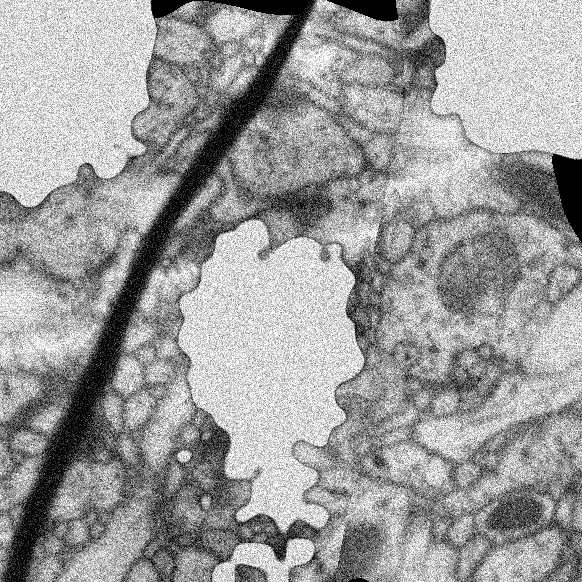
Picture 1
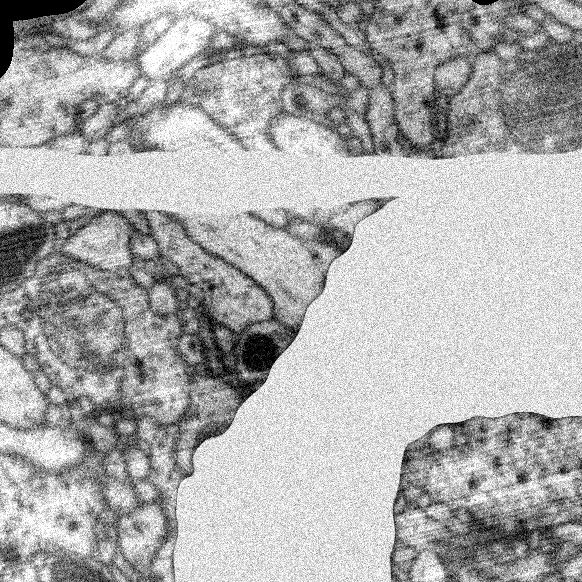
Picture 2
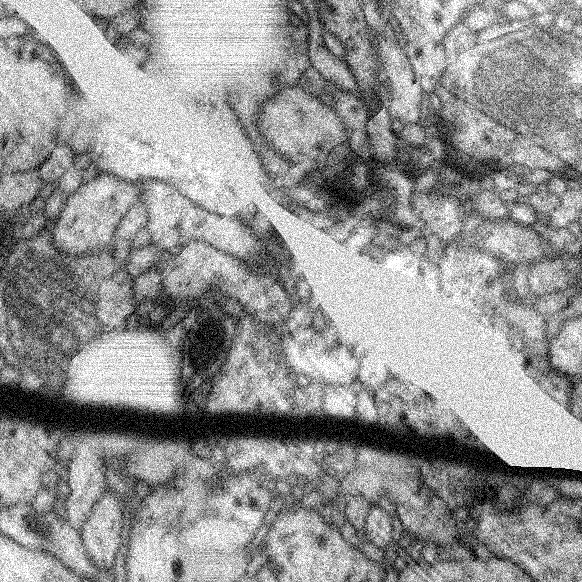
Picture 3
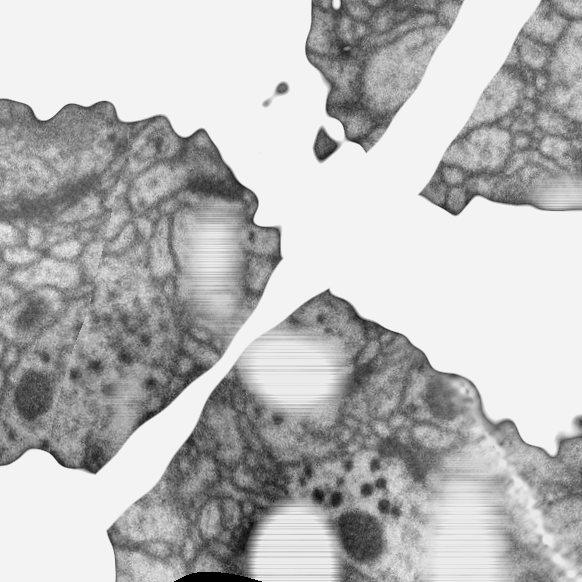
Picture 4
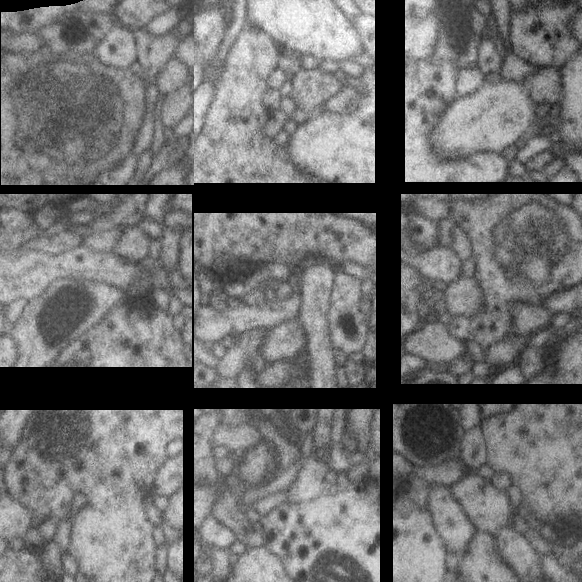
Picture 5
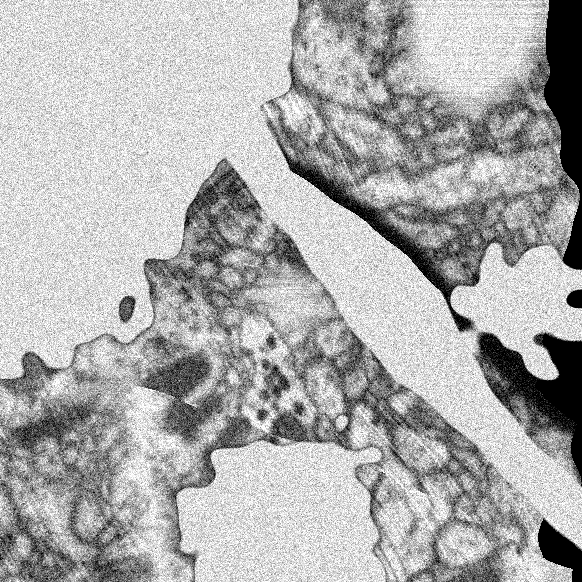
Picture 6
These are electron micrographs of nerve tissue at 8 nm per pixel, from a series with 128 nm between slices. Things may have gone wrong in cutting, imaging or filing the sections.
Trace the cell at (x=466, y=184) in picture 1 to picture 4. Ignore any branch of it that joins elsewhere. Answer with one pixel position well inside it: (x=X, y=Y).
(x=484, y=150)

